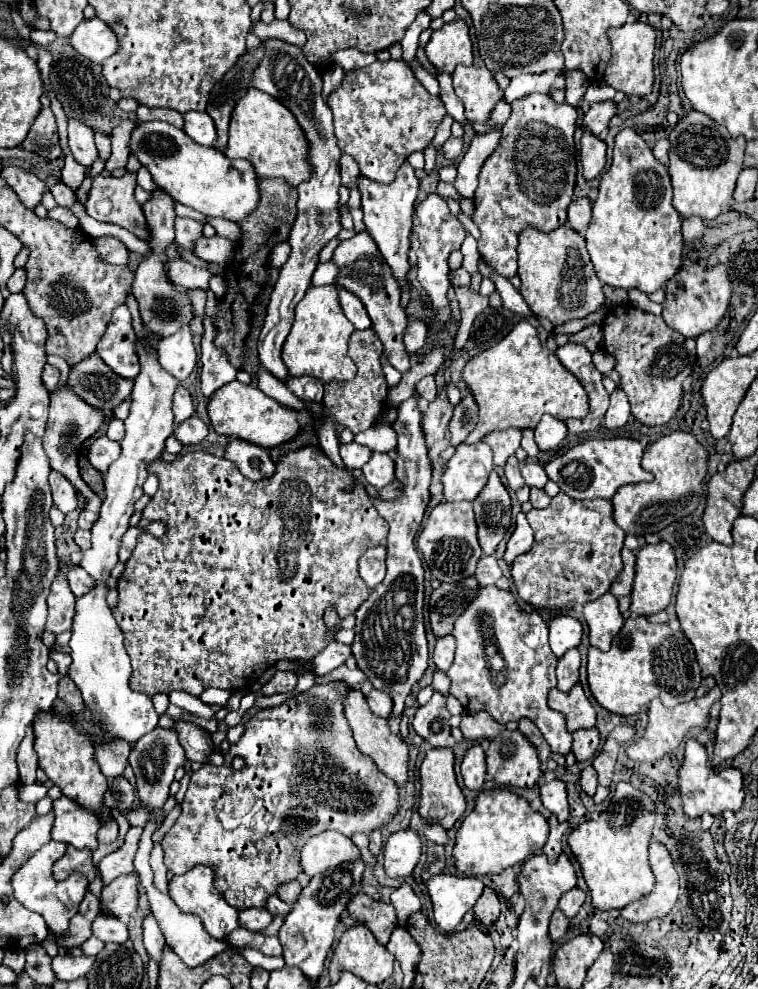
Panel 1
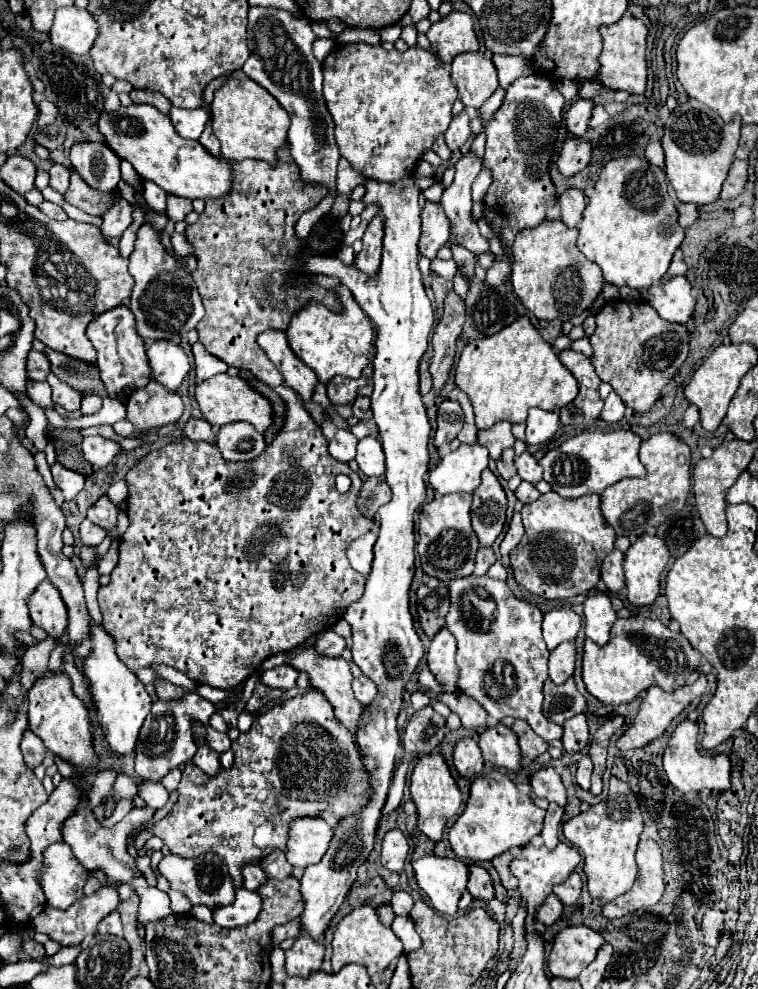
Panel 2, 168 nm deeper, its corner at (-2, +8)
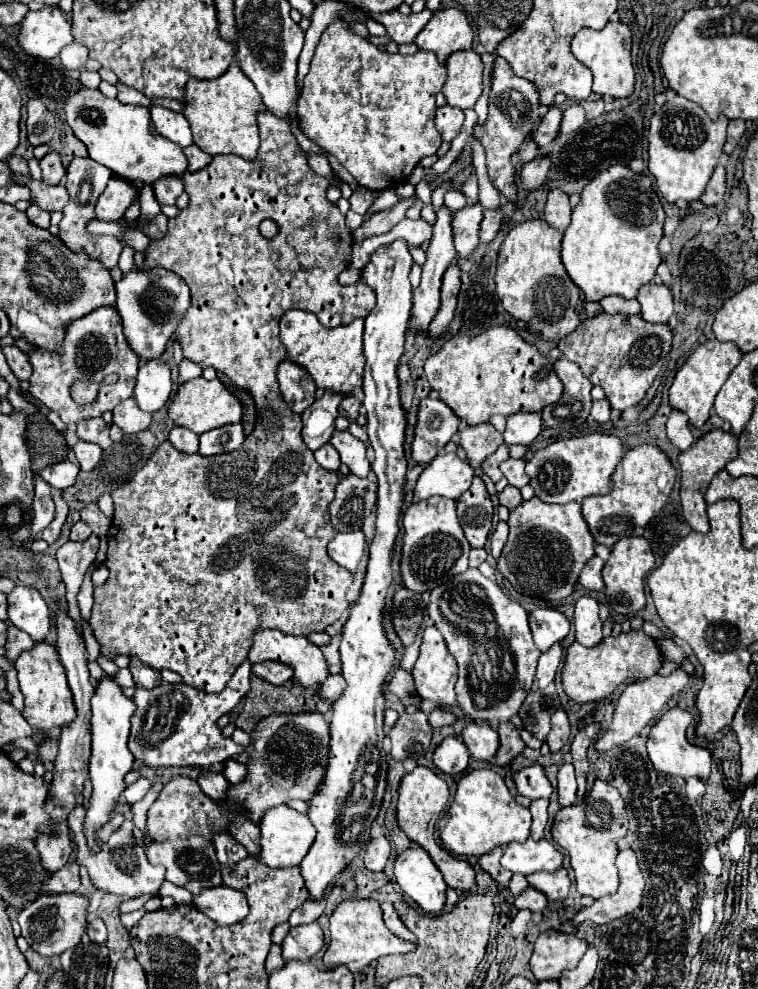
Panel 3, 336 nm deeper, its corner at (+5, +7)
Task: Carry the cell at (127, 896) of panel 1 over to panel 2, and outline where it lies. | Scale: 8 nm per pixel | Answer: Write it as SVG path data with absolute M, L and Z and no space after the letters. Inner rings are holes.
M101 888L91 896L83 896L81 900L77 900L77 904L71 904L67 910L59 910L59 908L49 908L45 906L45 912L41 912L37 918L33 918L29 922L29 928L33 932L41 932L47 934L53 942L61 944L61 946L79 946L87 936L95 934L97 924L111 912L115 912L119 906L119 894L117 888Z

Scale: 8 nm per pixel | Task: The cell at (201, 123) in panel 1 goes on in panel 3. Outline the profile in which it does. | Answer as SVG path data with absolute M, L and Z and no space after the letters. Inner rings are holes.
M154 105L150 111L152 111L152 123L162 137L178 143L180 147L186 147L192 143L190 123L182 113L170 111L162 105Z

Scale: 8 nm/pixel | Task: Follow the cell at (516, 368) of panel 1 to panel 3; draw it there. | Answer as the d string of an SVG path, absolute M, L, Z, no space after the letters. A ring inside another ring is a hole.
M494 327L486 329L476 337L452 337L444 343L444 347L428 357L424 363L424 373L432 389L440 393L440 399L468 425L486 423L492 415L514 415L518 411L542 411L546 405L554 405L562 397L562 381L554 373L552 363L524 337L520 337L512 327Z

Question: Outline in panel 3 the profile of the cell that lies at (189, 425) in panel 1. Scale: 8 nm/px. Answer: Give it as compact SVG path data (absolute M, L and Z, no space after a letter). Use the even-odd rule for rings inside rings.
M174 427L172 431L170 431L170 437L168 437L172 443L174 443L174 447L178 447L180 451L184 451L184 453L198 453L198 441L200 441L200 435L198 433L194 433L194 431L190 431L190 429L186 429L186 427Z

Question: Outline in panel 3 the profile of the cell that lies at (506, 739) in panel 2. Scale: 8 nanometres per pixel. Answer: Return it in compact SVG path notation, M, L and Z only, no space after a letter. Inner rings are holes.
M468 723L462 731L462 739L472 755L478 761L490 761L500 747L498 733L488 723Z

